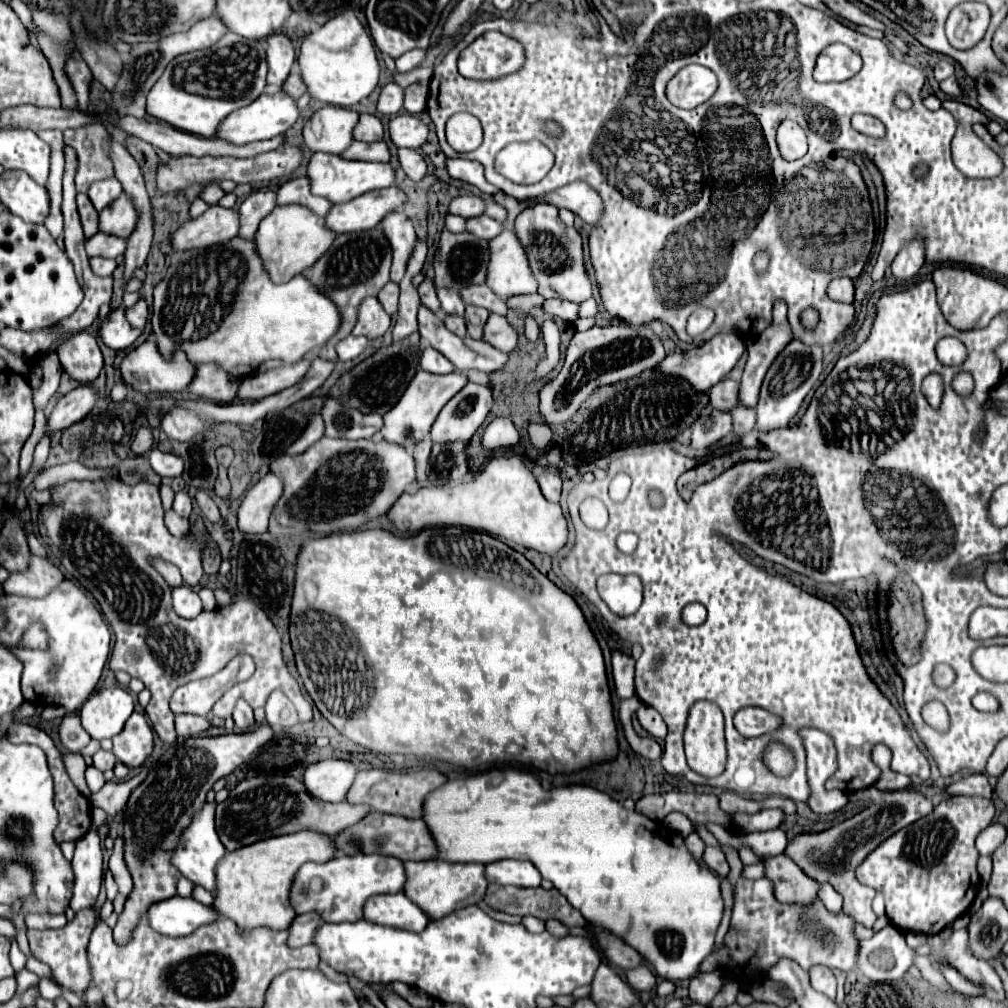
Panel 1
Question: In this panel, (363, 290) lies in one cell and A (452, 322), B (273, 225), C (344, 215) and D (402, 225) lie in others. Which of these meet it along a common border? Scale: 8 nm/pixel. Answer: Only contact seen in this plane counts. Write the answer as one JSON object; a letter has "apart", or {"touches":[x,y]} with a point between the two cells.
{"A":"apart","B":{"touches":[321,256]},"C":{"touches":[359,230]},"D":{"touches":[390,248]}}

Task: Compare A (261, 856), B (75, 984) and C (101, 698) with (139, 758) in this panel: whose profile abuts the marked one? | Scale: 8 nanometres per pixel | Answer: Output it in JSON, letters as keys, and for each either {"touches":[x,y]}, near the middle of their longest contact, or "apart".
{"A":"apart","B":"apart","C":{"touches":[125,722]}}

